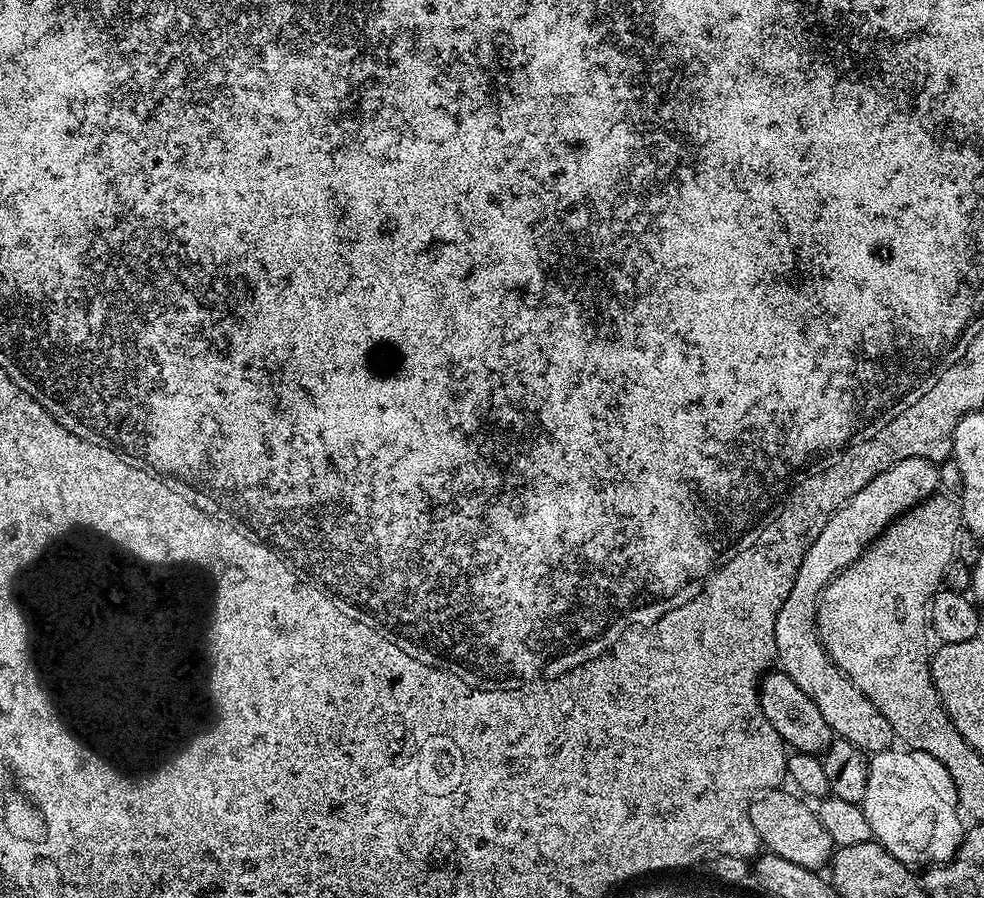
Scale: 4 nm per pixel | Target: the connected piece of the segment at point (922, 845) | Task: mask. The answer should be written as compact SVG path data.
M911 750L896 751L871 753L868 761L868 781L862 807L867 812L868 819L872 821L873 837L891 856L898 858L898 862L903 864L909 866L948 864L956 856L956 851L960 849L960 843L964 841L966 831L966 824L958 811L957 801L950 795L941 773L932 772L933 759L930 754Z

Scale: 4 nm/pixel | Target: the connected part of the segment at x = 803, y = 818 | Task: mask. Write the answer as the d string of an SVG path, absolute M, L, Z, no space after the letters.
M769 790L752 801L748 813L760 843L771 855L786 858L786 862L794 862L794 866L823 869L823 864L825 867L831 861L834 851L830 834L826 826L822 826L817 809L807 799L801 798L795 791L784 791Z

